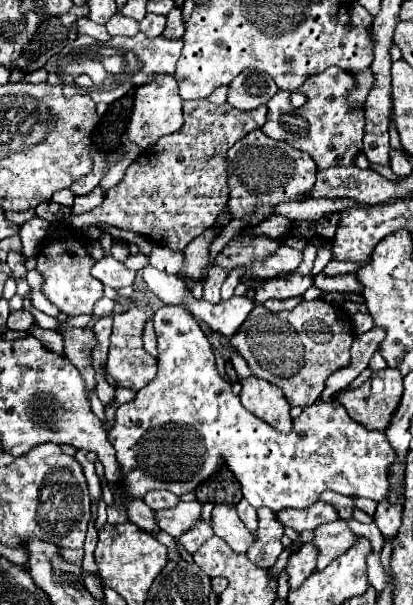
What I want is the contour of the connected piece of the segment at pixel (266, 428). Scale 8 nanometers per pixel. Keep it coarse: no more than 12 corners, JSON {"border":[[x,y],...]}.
{"border":[[184,306],[118,406],[108,524],[220,468],[254,508],[382,502],[394,450],[320,402],[276,432],[242,406]]}

